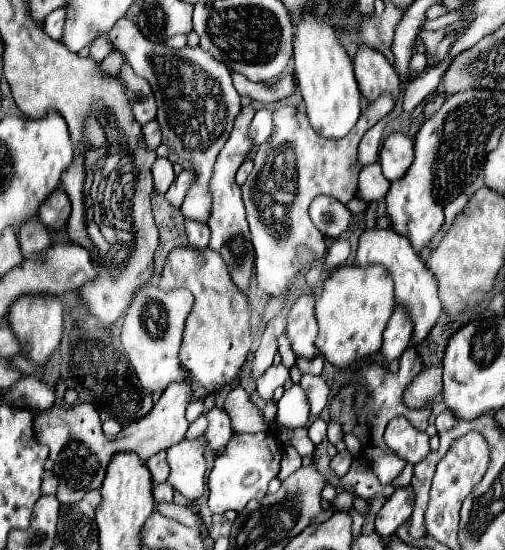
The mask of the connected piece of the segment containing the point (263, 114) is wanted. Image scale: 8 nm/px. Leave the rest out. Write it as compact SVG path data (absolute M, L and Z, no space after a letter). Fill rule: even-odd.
M262 108L256 112L250 128L248 128L248 134L250 134L250 140L258 146L262 144L270 134L272 134L272 112Z

